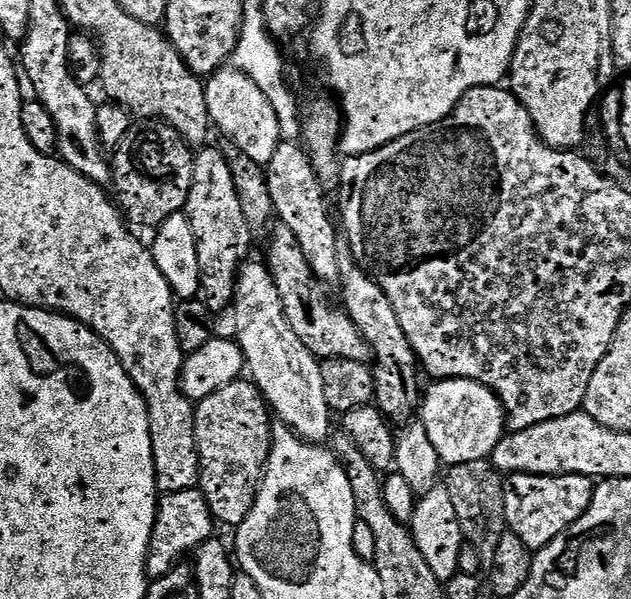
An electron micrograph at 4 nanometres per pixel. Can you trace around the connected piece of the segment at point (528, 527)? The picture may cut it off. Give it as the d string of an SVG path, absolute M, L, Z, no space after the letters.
M513 474L504 483L507 529L533 552L573 526L592 502L593 479L581 474Z

